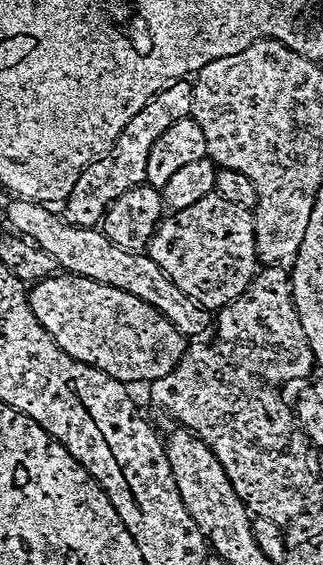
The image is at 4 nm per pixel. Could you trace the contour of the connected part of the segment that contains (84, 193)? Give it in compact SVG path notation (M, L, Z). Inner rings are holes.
M188 80L171 82L163 90L158 91L122 128L118 140L107 154L95 158L87 168L74 180L74 188L70 196L62 203L62 217L71 226L99 227L104 220L104 213L122 196L124 192L135 186L143 186L146 182L146 160L150 160L150 148L154 148L154 140L174 124L174 120L189 117L192 112L192 83Z

